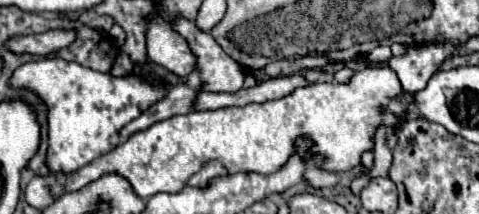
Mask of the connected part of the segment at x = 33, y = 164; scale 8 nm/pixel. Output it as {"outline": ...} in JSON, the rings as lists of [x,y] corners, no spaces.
{"outline":[[[42,141],[40,143],[40,147],[38,147],[38,151],[36,151],[36,155],[28,161],[28,169],[30,171],[34,171],[36,175],[40,175],[40,177],[46,177],[48,175],[48,167],[44,165],[44,153],[46,153],[46,149],[48,149],[48,143],[46,141]]]}

